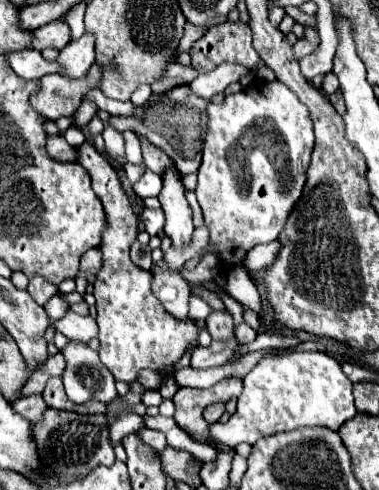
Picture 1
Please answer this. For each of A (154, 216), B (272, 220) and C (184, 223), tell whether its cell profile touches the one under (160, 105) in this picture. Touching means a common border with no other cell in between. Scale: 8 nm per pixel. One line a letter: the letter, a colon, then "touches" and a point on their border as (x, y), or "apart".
A: apart
B: touches (203, 136)
C: touches (178, 172)

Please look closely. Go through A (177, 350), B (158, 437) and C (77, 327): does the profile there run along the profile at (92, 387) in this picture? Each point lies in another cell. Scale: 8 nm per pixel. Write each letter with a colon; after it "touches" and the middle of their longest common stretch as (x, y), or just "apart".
A: touches (106, 366)
B: apart
C: touches (78, 339)

